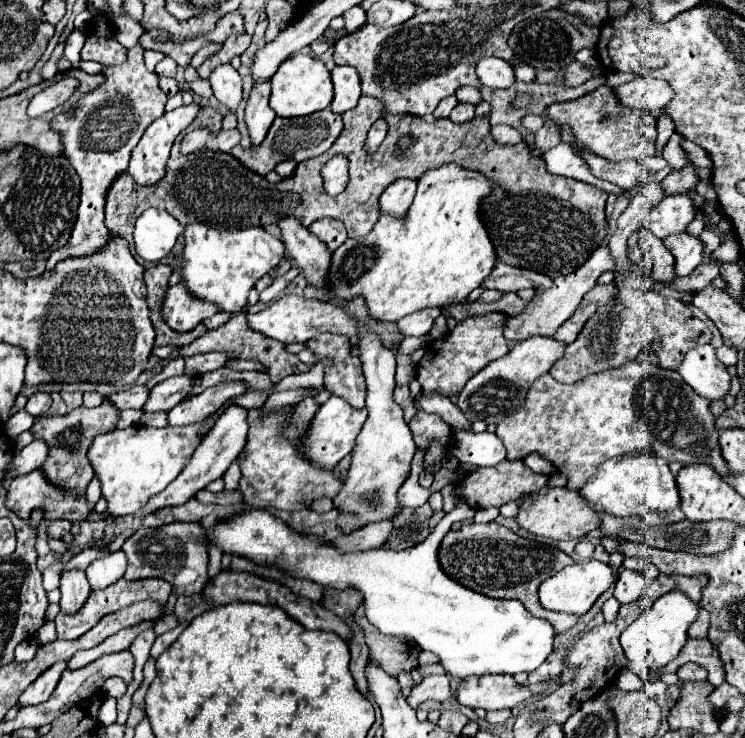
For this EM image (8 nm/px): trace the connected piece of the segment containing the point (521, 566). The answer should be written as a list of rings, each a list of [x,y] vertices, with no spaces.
[[[495,521],[485,523],[485,525],[471,523],[471,525],[463,525],[459,531],[449,531],[439,545],[439,563],[441,563],[441,569],[451,579],[455,579],[457,583],[461,583],[463,587],[467,587],[471,591],[477,591],[477,593],[493,597],[493,599],[521,601],[533,617],[547,619],[555,627],[557,633],[567,631],[579,619],[577,615],[545,611],[539,605],[539,597],[537,597],[539,585],[547,577],[561,571],[561,567],[573,565],[573,559],[569,555],[565,555],[563,551],[559,551],[557,547],[543,545],[543,543],[537,543],[531,539],[523,539],[523,537],[515,535],[511,529],[497,525]]]

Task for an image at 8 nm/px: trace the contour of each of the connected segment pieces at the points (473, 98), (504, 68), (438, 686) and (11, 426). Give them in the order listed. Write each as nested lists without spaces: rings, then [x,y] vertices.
[[[461,87],[461,91],[457,91],[455,95],[457,95],[457,101],[459,101],[459,103],[477,105],[477,103],[481,101],[481,93],[479,93],[475,87]]]
[[[493,57],[481,59],[481,63],[477,63],[477,75],[481,83],[491,89],[507,89],[515,83],[513,67],[503,59],[493,59]]]
[[[427,675],[407,697],[407,703],[417,709],[421,701],[436,700],[444,702],[451,697],[449,677],[447,675]]]
[[[17,411],[17,413],[7,421],[5,431],[11,433],[11,435],[19,435],[19,433],[23,433],[23,431],[29,431],[33,423],[35,423],[35,418],[29,415],[27,411]]]

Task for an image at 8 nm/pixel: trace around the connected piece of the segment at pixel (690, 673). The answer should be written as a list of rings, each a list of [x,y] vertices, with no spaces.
[[[685,663],[679,671],[677,671],[681,681],[705,681],[707,679],[707,669],[697,665],[697,663]]]

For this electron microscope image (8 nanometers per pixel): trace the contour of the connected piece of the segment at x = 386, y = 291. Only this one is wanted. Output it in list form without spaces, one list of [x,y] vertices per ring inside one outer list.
[[[447,165],[427,171],[427,175],[419,179],[417,195],[409,209],[409,215],[401,221],[381,215],[369,235],[361,239],[347,239],[331,255],[325,285],[307,285],[303,297],[333,303],[333,299],[351,301],[361,295],[365,299],[371,319],[375,321],[399,321],[401,317],[427,307],[441,309],[445,305],[465,301],[467,295],[483,283],[483,279],[491,273],[497,261],[497,257],[493,255],[493,243],[489,243],[489,235],[485,235],[485,227],[481,227],[481,219],[477,215],[479,203],[485,195],[489,195],[491,187],[491,179],[485,179],[485,175],[477,171],[465,171],[459,165]]]

